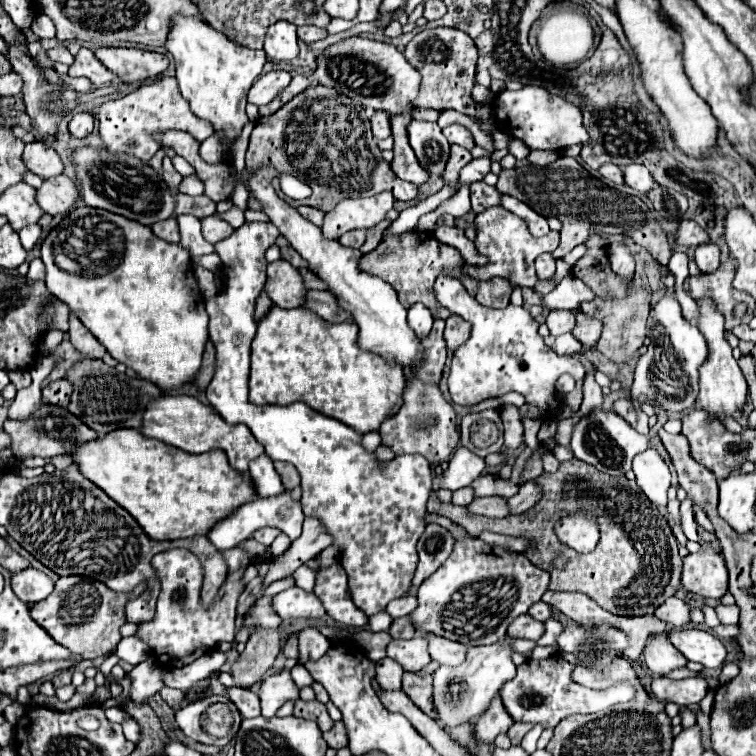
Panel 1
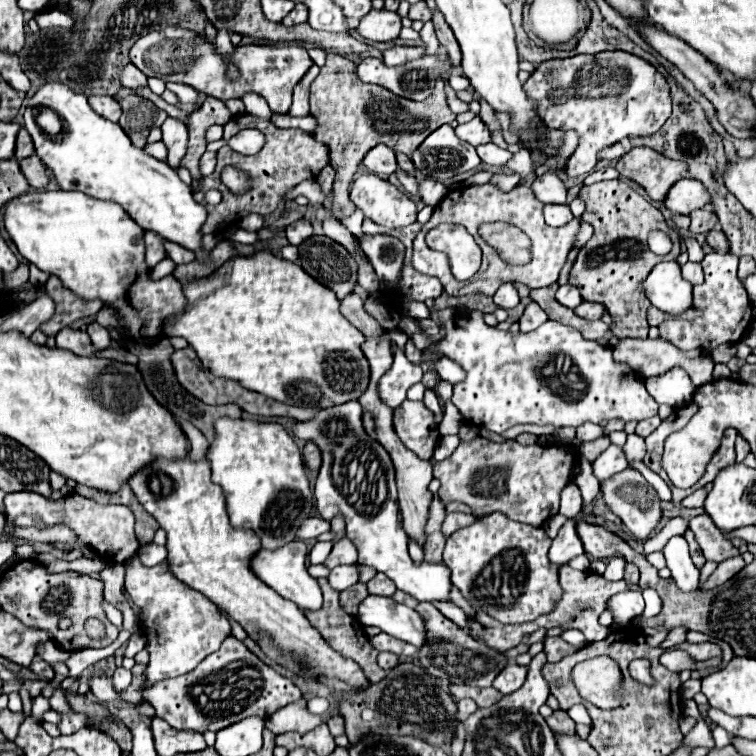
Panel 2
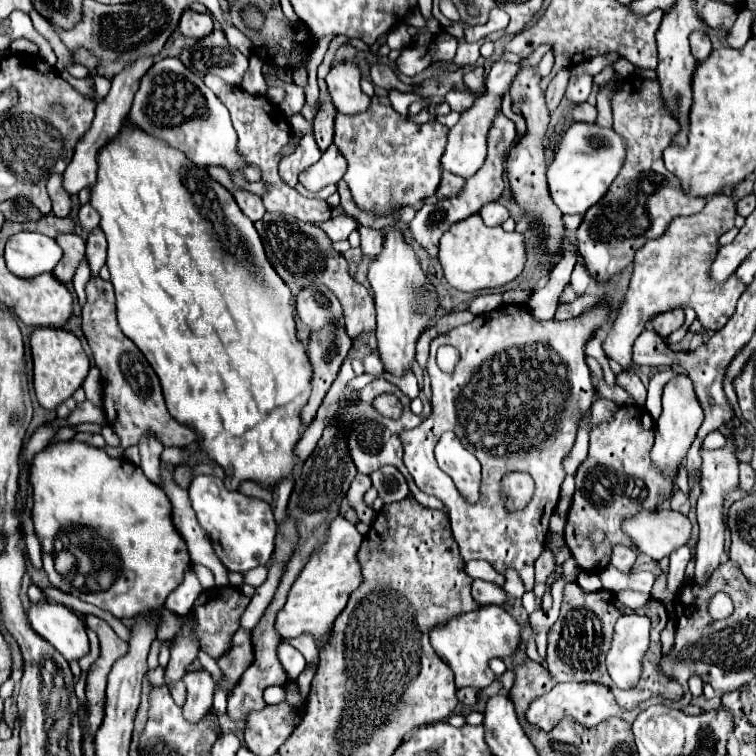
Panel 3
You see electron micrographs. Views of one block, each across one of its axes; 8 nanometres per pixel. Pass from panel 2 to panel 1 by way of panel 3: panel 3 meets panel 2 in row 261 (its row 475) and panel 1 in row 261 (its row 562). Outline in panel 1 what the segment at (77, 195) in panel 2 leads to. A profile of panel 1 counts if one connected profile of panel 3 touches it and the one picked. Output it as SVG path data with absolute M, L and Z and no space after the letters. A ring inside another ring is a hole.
M84 206L72 210L62 224L48 234L40 252L46 264L48 292L74 310L84 326L106 346L112 358L162 390L176 390L192 382L200 370L204 344L208 342L208 314L202 306L204 298L198 287L189 283L190 292L186 292L184 282L190 276L190 258L180 244L162 242L154 238L148 226L124 216ZM58 256L68 260L68 264L56 264Z

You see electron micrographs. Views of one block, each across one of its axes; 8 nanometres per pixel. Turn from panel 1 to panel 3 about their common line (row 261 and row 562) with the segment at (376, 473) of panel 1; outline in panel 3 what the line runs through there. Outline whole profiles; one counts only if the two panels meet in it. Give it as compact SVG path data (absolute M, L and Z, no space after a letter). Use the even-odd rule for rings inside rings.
M196 476L188 494L202 530L212 538L212 544L216 544L214 552L228 570L248 572L268 562L276 538L276 524L268 502L240 492L230 492L224 488L224 482L214 476Z

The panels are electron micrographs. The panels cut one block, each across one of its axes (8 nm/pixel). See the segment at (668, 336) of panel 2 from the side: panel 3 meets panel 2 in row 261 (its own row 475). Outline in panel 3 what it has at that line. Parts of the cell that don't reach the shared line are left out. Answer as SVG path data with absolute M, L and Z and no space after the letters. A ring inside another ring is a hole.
M728 440L726 448L720 450L700 450L702 454L702 478L700 478L700 486L702 486L702 496L698 498L698 524L700 524L700 538L696 544L696 574L694 574L694 582L698 586L706 584L706 580L710 578L710 574L718 568L720 564L720 554L724 552L724 520L722 520L722 502L724 502L724 494L732 488L738 486L738 460L734 458L734 444L732 440Z

